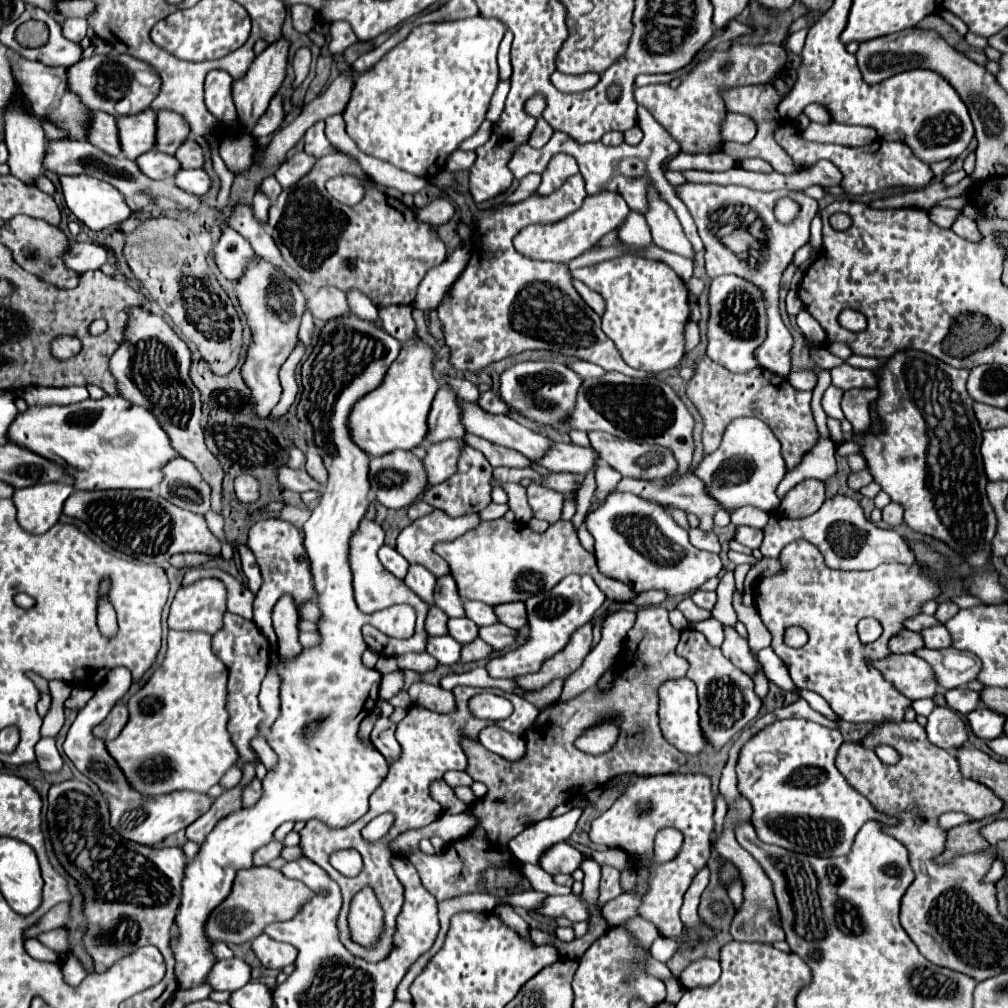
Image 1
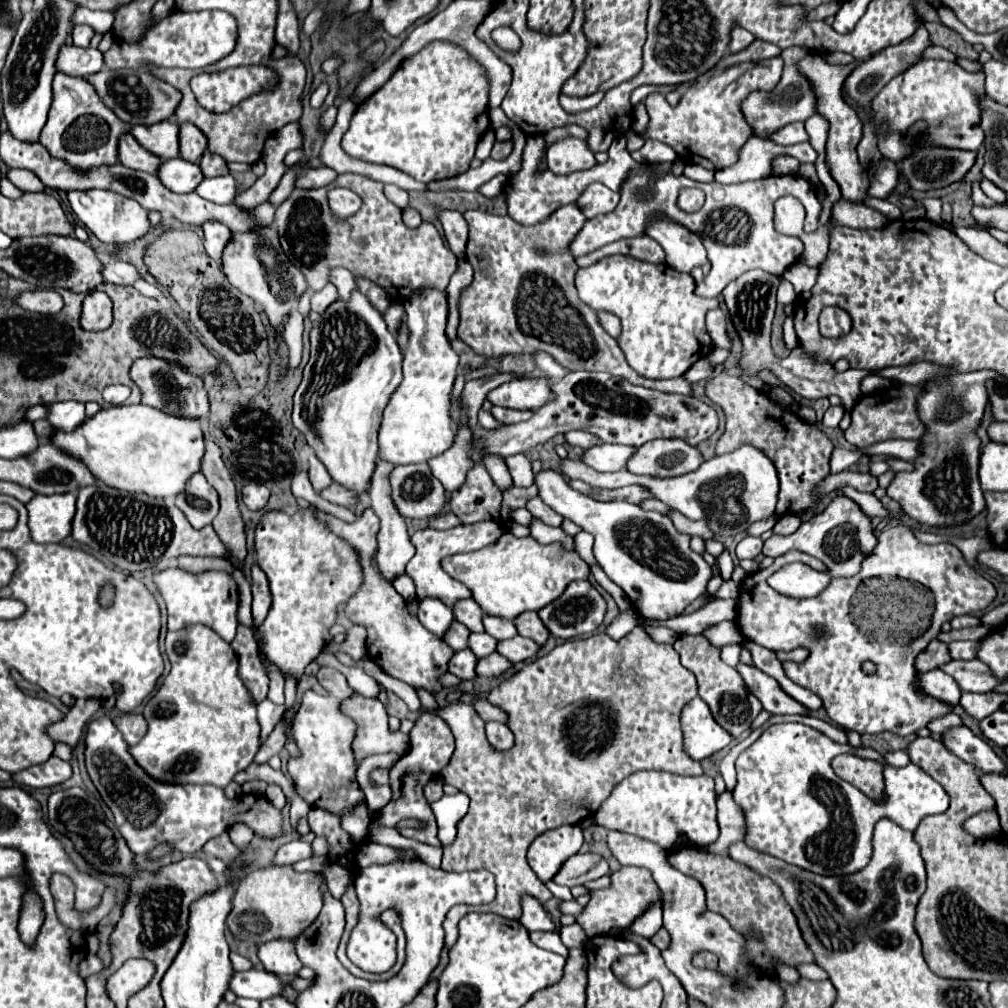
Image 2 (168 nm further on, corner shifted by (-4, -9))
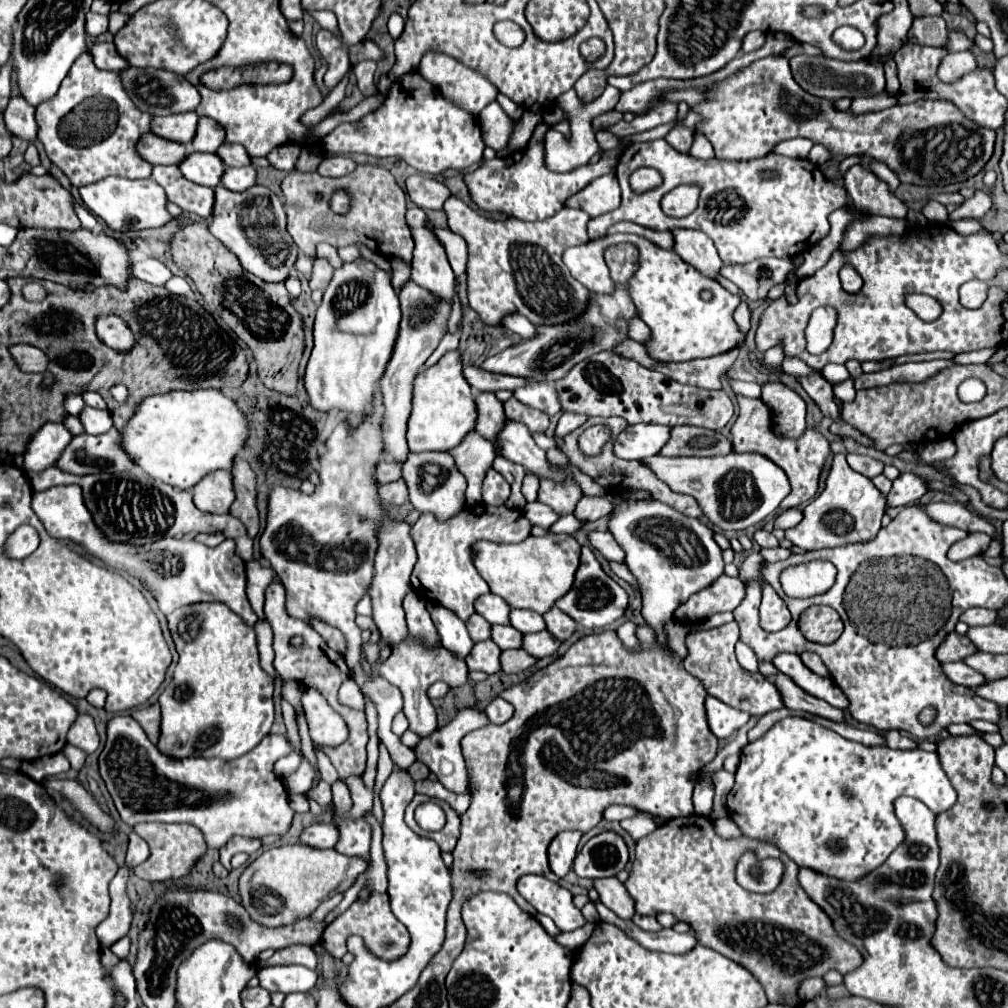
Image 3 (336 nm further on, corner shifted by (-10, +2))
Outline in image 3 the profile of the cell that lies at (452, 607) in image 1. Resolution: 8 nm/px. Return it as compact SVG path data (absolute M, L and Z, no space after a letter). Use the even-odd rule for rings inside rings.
M486 593L486 595L478 597L478 601L476 601L474 607L476 607L476 613L480 613L492 625L494 623L500 623L500 625L508 623L510 605L502 597L498 597L494 593Z

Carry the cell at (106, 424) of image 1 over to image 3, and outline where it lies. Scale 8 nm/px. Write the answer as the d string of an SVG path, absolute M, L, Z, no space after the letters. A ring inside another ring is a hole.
M198 389L146 397L136 405L128 425L120 431L118 443L152 479L190 489L210 471L230 469L246 437L246 417L238 411L236 403L216 389Z

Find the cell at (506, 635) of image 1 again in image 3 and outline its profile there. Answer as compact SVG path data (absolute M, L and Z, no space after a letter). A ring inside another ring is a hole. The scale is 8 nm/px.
M548 631L526 633L522 637L522 649L526 649L536 659L546 657L546 655L552 655L558 647L560 647L560 641L556 637L552 637Z

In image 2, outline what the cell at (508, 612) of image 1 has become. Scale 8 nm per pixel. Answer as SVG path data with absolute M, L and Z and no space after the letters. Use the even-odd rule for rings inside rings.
M524 612L524 614L520 614L514 622L516 622L518 632L520 632L522 636L532 638L532 640L538 642L538 644L544 644L544 642L548 640L548 636L550 636L550 632L548 632L548 628L544 626L544 622L540 620L538 612Z

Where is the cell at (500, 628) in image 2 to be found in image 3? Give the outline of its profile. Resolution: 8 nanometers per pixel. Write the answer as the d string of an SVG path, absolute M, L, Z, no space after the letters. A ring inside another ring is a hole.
M524 609L510 611L510 625L514 629L518 629L520 633L534 633L534 631L542 631L546 627L542 615L534 613L534 611L524 611Z

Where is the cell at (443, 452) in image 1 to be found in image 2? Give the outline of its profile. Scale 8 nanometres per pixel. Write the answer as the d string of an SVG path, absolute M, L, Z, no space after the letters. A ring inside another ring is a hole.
M568 372L560 382L552 386L554 398L538 408L532 420L524 424L510 424L498 430L474 428L474 456L480 464L484 452L500 452L500 456L526 454L528 450L544 444L556 434L570 430L586 430L596 434L602 442L610 444L636 444L642 446L656 438L682 438L688 444L700 444L718 430L718 412L706 402L694 396L664 394L644 386L630 384L618 376L606 372Z

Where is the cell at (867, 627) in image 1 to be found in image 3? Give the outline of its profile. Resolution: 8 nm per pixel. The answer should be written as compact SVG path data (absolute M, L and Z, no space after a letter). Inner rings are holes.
M958 661L958 663L944 663L942 669L944 669L944 675L946 675L952 683L956 683L956 685L964 685L964 687L976 689L978 685L984 683L984 677L982 677L978 671L970 669L970 667L968 667L966 663L962 663L962 661Z

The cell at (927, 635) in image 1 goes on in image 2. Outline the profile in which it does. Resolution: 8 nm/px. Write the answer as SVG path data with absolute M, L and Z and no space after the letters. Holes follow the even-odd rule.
M952 642L950 644L950 656L954 660L974 660L980 650L980 642Z

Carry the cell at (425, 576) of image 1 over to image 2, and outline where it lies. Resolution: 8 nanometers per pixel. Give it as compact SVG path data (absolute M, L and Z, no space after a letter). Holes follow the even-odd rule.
M420 600L418 620L432 634L436 634L438 638L444 638L446 630L450 628L450 624L454 620L454 614L448 606L440 604L438 600Z

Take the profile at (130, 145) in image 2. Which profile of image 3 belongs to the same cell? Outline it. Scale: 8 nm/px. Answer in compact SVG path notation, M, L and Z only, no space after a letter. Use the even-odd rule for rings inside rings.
M148 133L138 141L138 155L150 165L178 165L186 157L188 149L176 141L162 139L154 133Z

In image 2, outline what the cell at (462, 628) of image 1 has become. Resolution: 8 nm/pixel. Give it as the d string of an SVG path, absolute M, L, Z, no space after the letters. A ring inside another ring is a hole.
M482 632L482 634L472 634L472 636L470 636L470 650L476 652L478 658L496 652L496 644L498 644L498 640L492 638L492 636L486 634L486 632Z

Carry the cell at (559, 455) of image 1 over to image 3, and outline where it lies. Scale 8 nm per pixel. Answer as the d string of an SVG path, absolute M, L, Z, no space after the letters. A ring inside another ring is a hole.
M638 423L626 427L612 445L612 453L620 459L644 459L656 455L670 437L670 427L656 423Z

